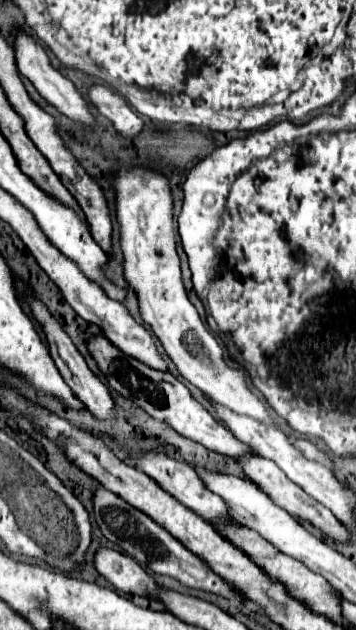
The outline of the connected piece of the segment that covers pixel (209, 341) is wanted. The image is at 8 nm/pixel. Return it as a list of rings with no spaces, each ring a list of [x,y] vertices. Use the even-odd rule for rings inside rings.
[[[144,168],[120,170],[116,188],[116,212],[120,222],[120,246],[124,252],[124,276],[134,286],[140,314],[154,336],[162,342],[166,354],[178,366],[178,372],[198,386],[212,402],[250,416],[264,426],[276,426],[264,400],[260,400],[248,386],[248,376],[242,368],[234,368],[224,360],[222,346],[214,334],[204,326],[200,314],[186,296],[176,254],[176,236],[172,226],[172,196],[168,180]]]

